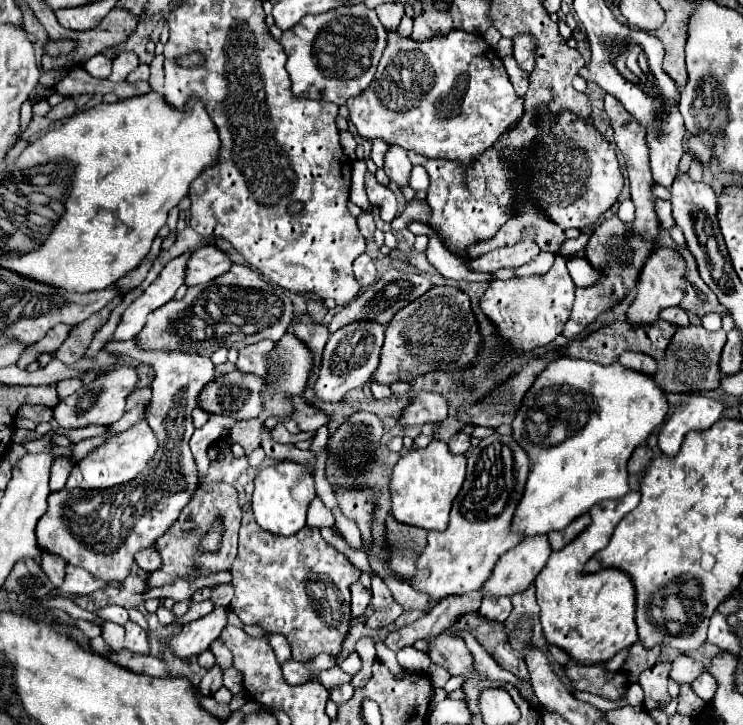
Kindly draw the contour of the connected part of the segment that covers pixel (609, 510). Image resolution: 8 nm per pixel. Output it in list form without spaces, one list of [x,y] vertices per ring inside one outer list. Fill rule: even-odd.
[[[629,492],[621,500],[607,500],[595,504],[589,510],[591,524],[565,548],[551,552],[545,568],[535,578],[543,634],[547,642],[559,646],[577,662],[607,662],[621,648],[631,646],[639,640],[635,622],[637,590],[631,576],[619,568],[603,568],[593,574],[583,572],[585,562],[609,544],[609,538],[619,520],[627,512],[637,508],[639,500],[639,492]]]

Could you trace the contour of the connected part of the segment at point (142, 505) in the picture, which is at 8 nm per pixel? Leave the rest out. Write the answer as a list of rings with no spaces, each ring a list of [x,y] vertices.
[[[135,340],[107,342],[103,352],[123,354],[155,368],[157,376],[151,386],[153,398],[149,426],[155,430],[161,448],[147,470],[123,486],[107,490],[63,488],[59,492],[51,492],[49,510],[39,518],[35,532],[41,550],[61,556],[67,564],[85,568],[97,580],[121,582],[131,574],[135,554],[153,546],[155,540],[169,530],[199,486],[197,466],[189,450],[189,440],[195,430],[191,410],[199,404],[199,394],[213,378],[215,366],[211,358],[199,354],[139,350]]]

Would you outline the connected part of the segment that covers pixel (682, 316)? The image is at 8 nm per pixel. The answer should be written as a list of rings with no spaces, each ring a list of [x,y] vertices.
[[[681,306],[675,308],[665,308],[659,312],[659,318],[665,322],[671,322],[673,326],[689,326],[689,318]]]

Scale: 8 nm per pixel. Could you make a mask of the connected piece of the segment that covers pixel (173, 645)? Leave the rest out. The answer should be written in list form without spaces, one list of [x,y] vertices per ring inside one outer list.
[[[215,606],[213,612],[209,612],[207,616],[183,624],[181,632],[169,642],[171,652],[175,652],[179,658],[189,658],[207,650],[227,626],[227,614],[229,608]]]

